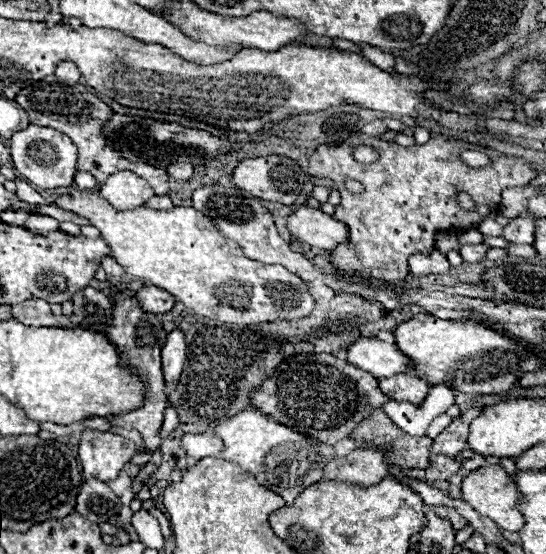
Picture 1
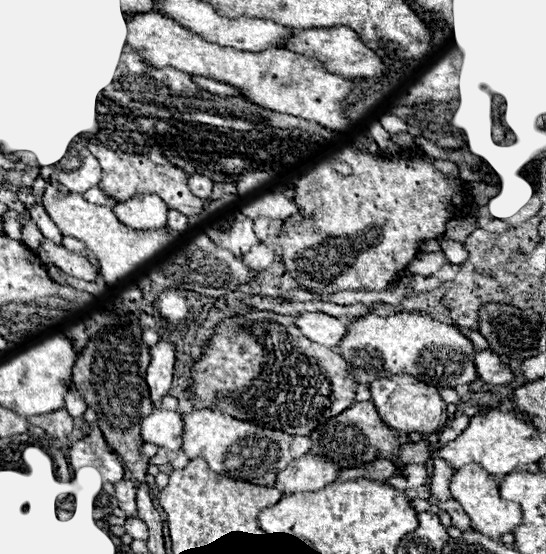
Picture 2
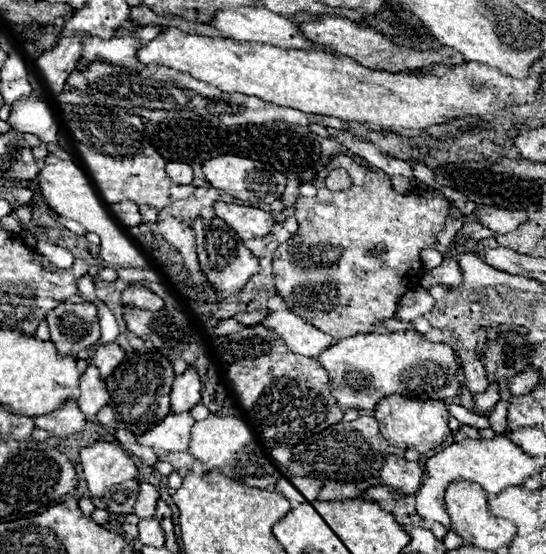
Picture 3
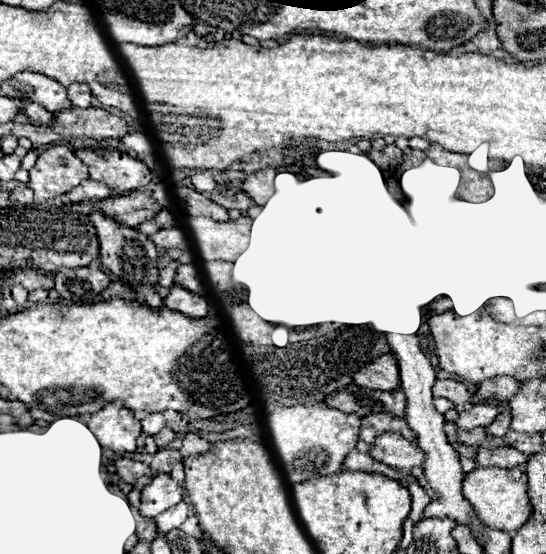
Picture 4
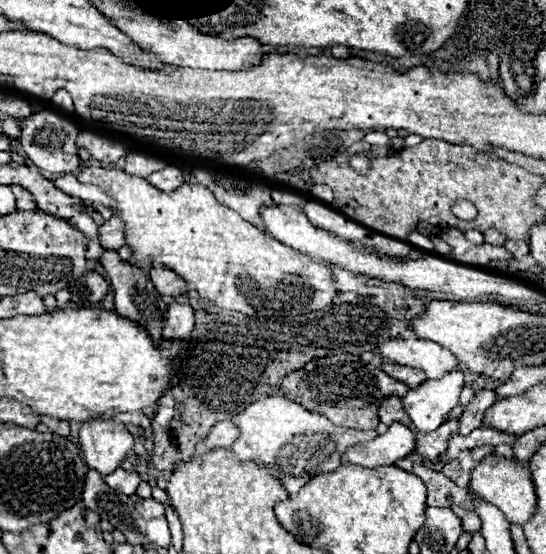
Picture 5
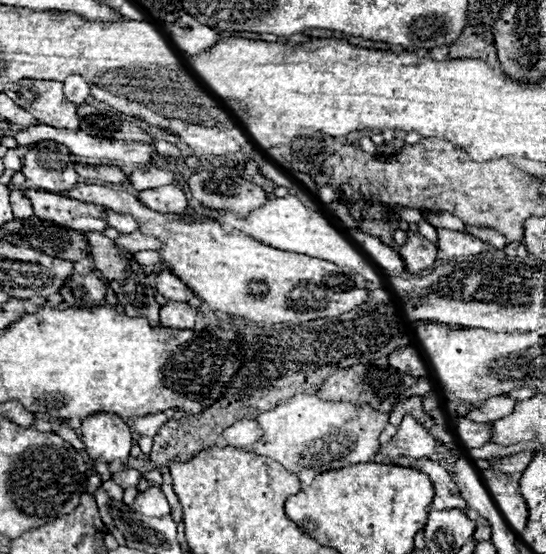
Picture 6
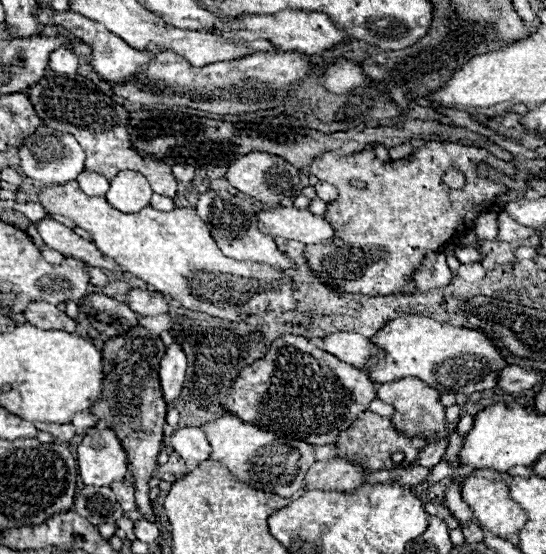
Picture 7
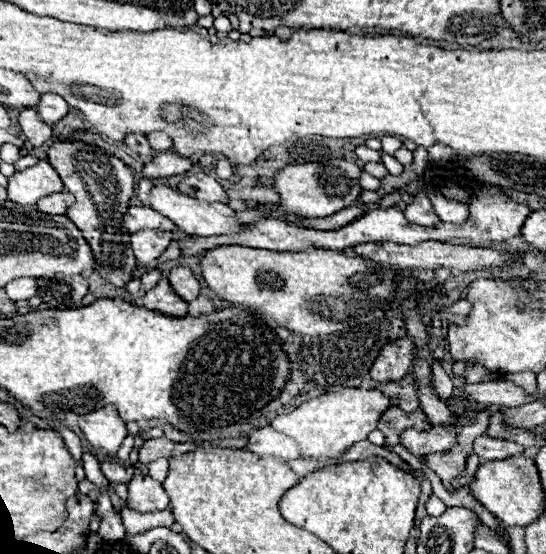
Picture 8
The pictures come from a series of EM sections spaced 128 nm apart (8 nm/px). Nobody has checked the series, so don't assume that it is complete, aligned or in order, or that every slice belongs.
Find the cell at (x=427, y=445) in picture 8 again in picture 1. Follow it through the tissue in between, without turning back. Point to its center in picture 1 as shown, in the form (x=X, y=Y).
(x=367, y=466)

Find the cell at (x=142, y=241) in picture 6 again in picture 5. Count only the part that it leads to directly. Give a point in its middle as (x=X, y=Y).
(x=113, y=235)

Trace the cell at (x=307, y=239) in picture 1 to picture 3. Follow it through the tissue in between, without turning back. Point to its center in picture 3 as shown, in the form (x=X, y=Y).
(x=251, y=223)

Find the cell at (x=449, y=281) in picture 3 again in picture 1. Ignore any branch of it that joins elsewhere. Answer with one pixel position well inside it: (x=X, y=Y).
(x=472, y=254)

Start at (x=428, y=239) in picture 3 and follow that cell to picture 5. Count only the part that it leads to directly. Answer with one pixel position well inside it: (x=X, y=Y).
(x=421, y=184)

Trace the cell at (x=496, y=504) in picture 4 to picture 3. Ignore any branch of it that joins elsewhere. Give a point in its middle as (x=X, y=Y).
(x=467, y=502)

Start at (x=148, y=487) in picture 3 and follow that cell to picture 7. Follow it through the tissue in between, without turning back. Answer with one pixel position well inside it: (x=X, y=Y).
(x=124, y=491)

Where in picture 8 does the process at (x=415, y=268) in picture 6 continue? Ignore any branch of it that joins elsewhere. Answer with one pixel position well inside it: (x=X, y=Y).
(x=420, y=212)

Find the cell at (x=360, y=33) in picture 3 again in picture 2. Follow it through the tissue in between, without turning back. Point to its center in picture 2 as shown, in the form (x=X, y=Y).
(x=339, y=51)

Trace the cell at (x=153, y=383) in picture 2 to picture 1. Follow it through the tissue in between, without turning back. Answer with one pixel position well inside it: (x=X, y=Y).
(x=174, y=353)

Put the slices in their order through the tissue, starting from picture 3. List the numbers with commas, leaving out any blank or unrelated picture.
3, 2, 7, 1, 5, 6, 4, 8

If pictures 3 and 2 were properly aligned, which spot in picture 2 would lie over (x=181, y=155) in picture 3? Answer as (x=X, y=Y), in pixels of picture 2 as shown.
(x=203, y=163)

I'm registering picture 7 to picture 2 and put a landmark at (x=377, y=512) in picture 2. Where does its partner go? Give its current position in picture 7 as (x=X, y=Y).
(x=383, y=519)

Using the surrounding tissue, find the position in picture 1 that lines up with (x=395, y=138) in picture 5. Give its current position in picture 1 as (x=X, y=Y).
(x=398, y=129)

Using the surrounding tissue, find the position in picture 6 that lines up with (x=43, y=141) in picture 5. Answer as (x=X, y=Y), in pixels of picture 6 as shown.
(x=42, y=156)

